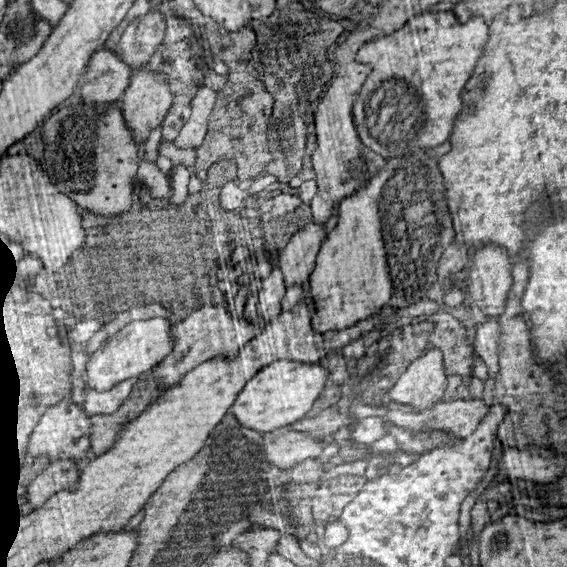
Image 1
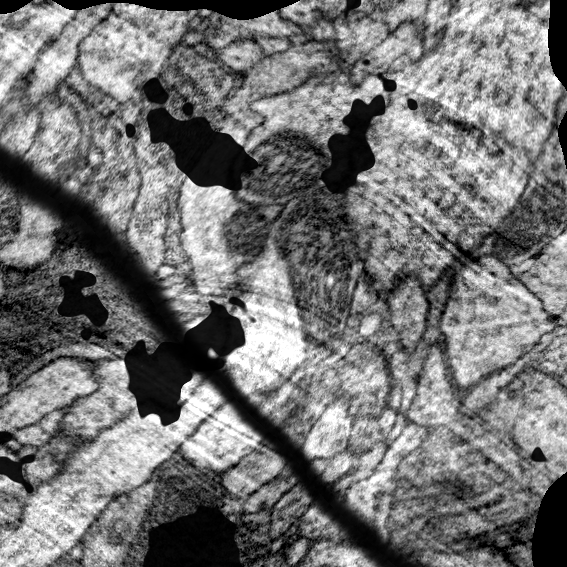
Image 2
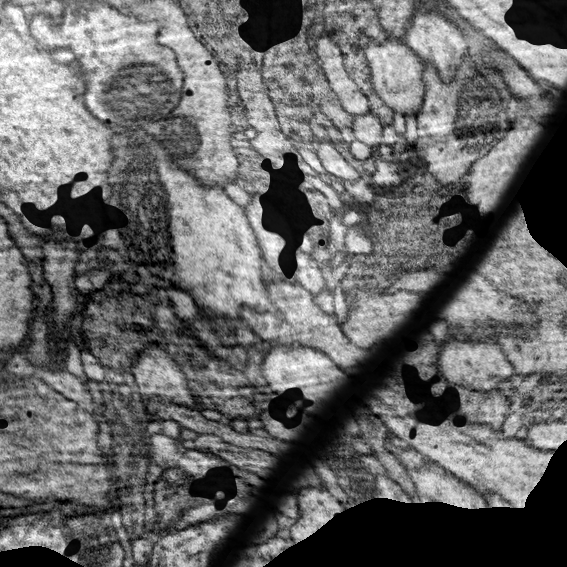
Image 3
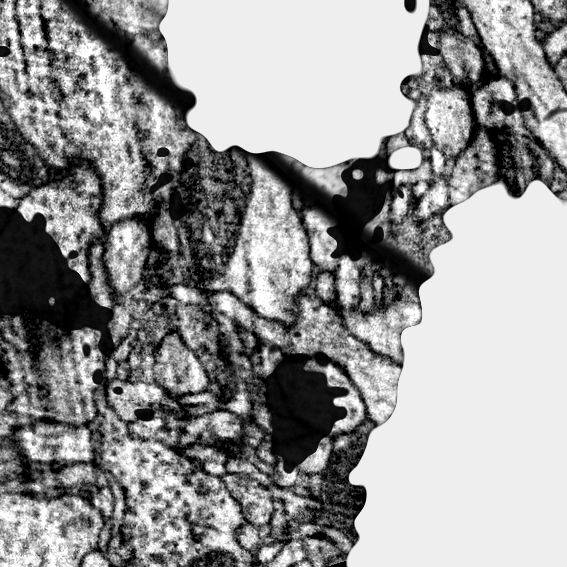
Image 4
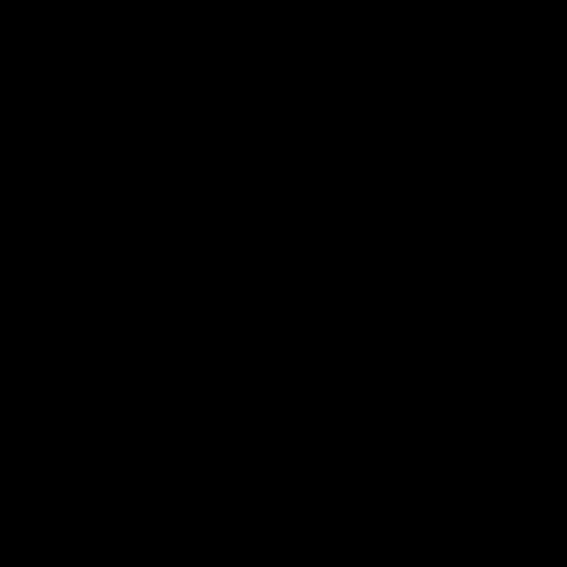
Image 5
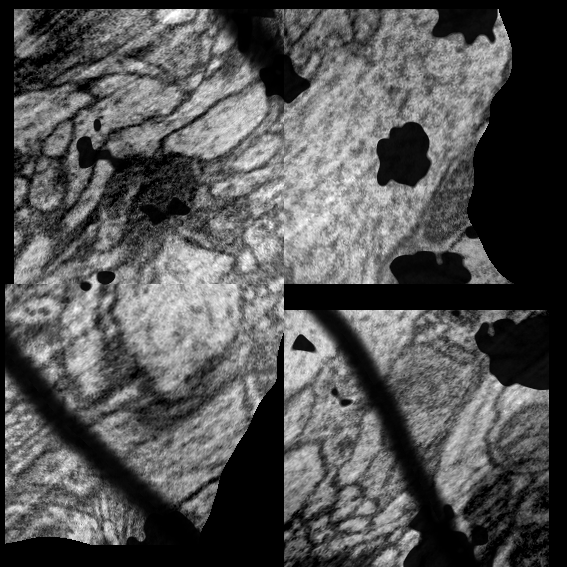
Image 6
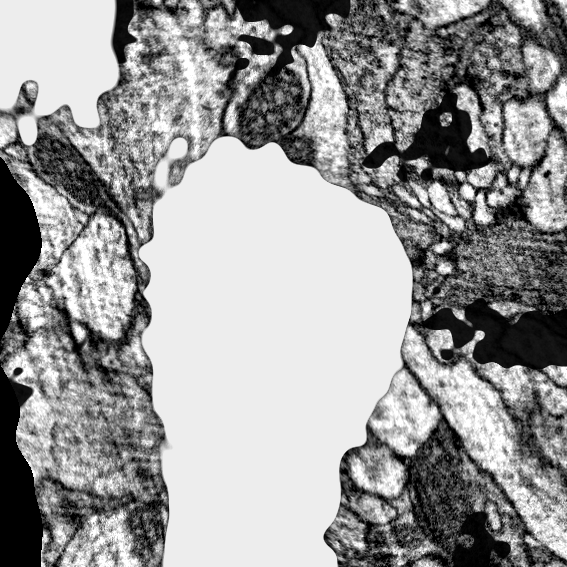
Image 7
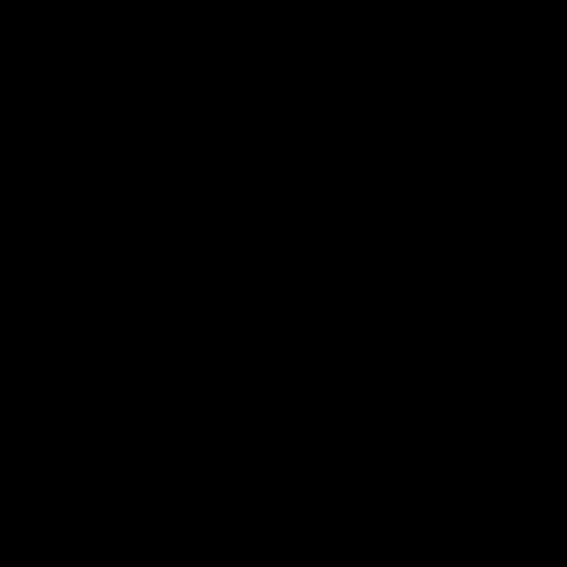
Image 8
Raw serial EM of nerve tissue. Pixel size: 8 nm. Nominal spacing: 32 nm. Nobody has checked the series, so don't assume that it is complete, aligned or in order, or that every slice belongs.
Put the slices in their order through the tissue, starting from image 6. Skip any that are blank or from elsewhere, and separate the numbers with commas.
6, 3, 7, 2, 1, 4

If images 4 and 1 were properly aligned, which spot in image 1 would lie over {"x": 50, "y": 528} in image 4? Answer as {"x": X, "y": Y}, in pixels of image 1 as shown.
{"x": 529, "y": 549}

